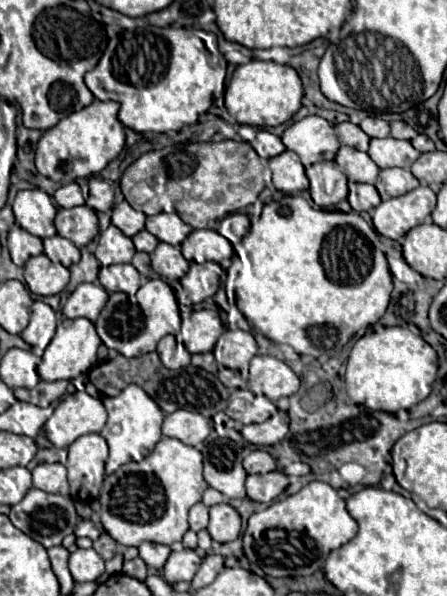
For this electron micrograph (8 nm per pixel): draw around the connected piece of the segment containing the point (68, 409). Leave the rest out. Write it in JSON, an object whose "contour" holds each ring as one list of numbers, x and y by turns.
{"contour":[[74,392,54,408,54,414,44,424,44,432,56,448,66,448,84,434,100,432,104,424,106,408,100,398]]}

